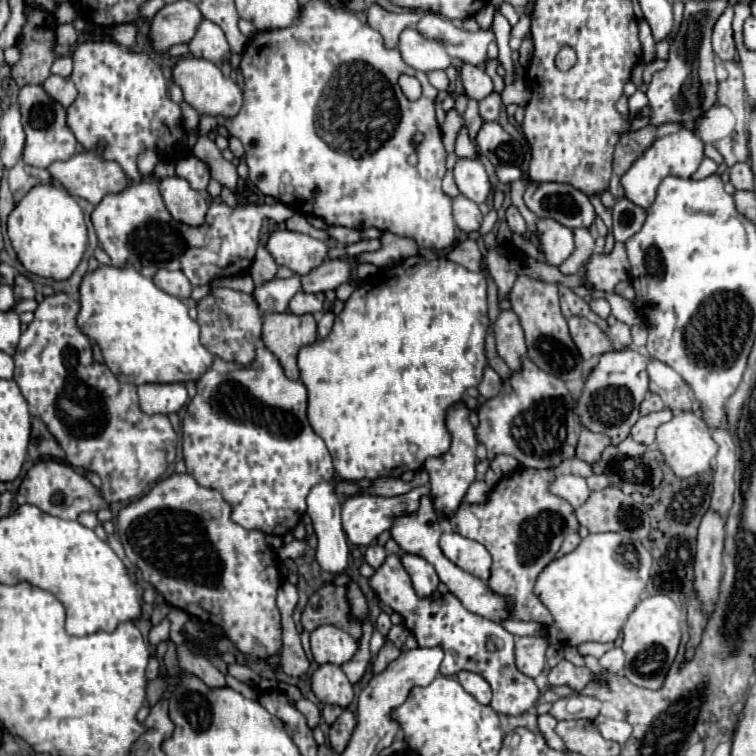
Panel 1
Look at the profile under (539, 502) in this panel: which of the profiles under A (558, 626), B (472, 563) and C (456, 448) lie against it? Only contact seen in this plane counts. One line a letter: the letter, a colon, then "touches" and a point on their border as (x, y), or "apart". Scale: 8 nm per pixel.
A: touches (540, 573)
B: touches (479, 543)
C: touches (456, 509)

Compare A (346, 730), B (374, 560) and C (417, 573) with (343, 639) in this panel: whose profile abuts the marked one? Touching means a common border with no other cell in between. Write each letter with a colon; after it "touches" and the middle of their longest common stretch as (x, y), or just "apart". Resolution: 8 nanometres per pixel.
A: apart
B: apart
C: apart

